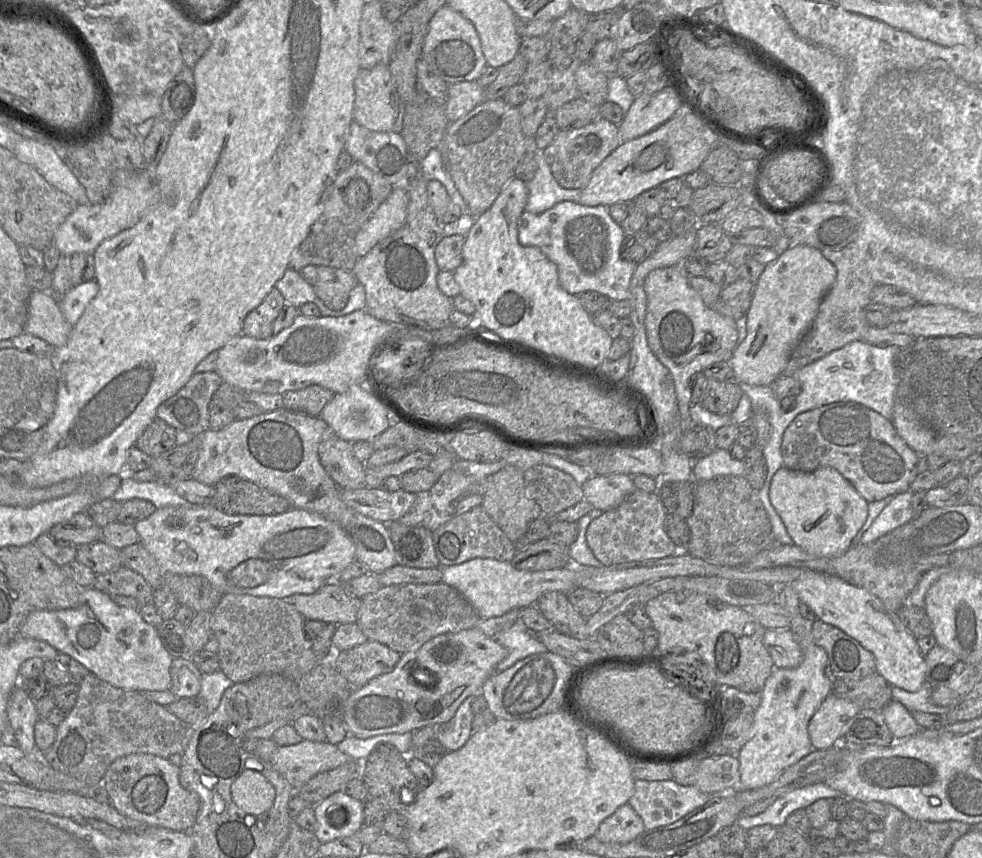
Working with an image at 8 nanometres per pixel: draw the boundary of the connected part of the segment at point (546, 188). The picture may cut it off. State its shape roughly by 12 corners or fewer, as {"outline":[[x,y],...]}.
{"outline":[[543,150],[534,151],[537,170],[527,184],[525,211],[541,214],[564,201],[578,203],[581,189],[554,179]]}

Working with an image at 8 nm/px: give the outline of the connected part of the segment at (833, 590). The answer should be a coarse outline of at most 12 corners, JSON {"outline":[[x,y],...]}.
{"outline":[[804,570],[789,585],[817,619],[871,652],[875,672],[922,688],[917,639],[877,596]]}

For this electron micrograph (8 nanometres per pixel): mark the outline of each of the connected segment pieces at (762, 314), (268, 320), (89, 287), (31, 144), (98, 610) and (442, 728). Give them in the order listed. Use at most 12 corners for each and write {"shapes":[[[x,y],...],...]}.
{"shapes":[[[791,245],[765,265],[728,361],[770,386],[811,328],[835,266]],[[273,287],[245,317],[242,334],[271,337],[273,322],[284,305]],[[95,279],[73,286],[58,306],[74,326],[98,293]],[[24,138],[13,153],[49,184],[90,204],[85,188],[52,145]],[[94,587],[31,612],[48,643],[117,688],[171,688],[173,657],[137,609]],[[476,696],[466,698],[454,717],[438,726],[447,752],[462,748],[472,735]]]}

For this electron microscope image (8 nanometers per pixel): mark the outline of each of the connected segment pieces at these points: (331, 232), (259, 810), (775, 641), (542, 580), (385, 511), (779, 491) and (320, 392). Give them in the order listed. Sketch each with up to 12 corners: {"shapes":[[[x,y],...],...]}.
{"shapes":[[[353,161],[288,268],[352,271],[356,234],[394,187]],[[246,769],[231,784],[234,804],[255,817],[275,800],[273,785]],[[766,629],[775,668],[795,668],[802,650],[789,629]],[[475,558],[440,566],[480,619],[569,593],[576,568]],[[379,488],[341,490],[342,501],[389,524],[416,494]],[[781,467],[769,499],[793,544],[844,554],[868,502],[840,472]],[[318,385],[284,393],[283,408],[318,417],[335,393]]]}

